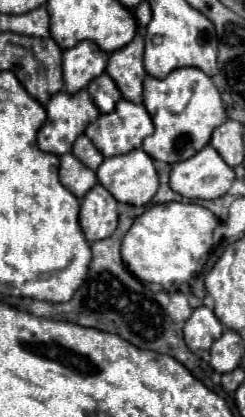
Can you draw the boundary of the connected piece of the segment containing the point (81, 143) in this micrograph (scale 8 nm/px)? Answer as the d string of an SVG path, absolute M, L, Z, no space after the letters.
M84 134L76 138L76 144L72 146L72 154L74 154L82 164L86 164L86 166L92 168L92 170L96 170L96 168L102 164L102 160L104 160L104 156L96 150L96 146L94 146Z

